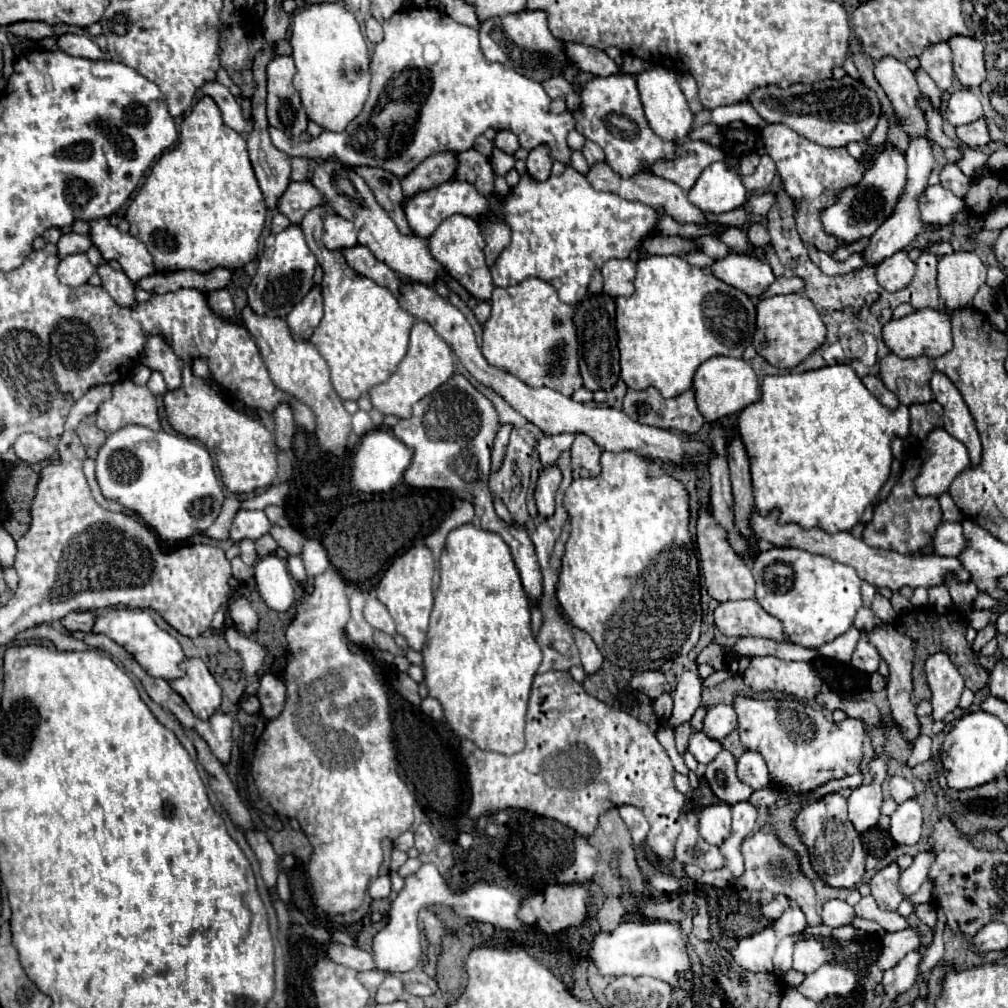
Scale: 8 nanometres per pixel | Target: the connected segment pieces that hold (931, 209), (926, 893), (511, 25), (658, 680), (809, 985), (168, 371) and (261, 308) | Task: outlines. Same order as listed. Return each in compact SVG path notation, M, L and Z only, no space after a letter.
M928 186L920 196L920 220L926 224L950 224L956 212L964 210L964 200L942 186Z
M924 882L922 884L922 888L916 892L916 894L912 894L908 900L914 904L914 906L918 906L918 904L924 904L924 902L930 902L930 898L932 898L932 882Z
M516 12L506 16L488 18L480 26L480 48L488 62L500 62L520 70L520 74L536 80L548 78L548 74L560 74L568 66L568 58L562 50L558 38L554 38L546 24L546 14L536 12Z
M640 672L634 674L630 680L630 686L634 690L644 692L648 698L658 698L664 692L670 692L670 684L664 680L660 672Z
M828 962L820 966L816 972L808 974L804 982L796 986L796 990L812 1002L822 1002L824 998L834 994L851 1000L856 983L857 978L854 972L846 970L844 966Z
M160 334L148 336L148 342L146 342L144 352L142 352L142 364L148 366L150 370L158 370L164 376L170 390L180 386L180 382L182 382L182 374L180 374L182 362L174 354L170 344Z
M290 226L280 234L270 234L266 238L264 254L258 262L256 276L248 288L248 308L260 316L280 316L284 318L314 286L312 274L316 268L316 258L306 246L300 226Z

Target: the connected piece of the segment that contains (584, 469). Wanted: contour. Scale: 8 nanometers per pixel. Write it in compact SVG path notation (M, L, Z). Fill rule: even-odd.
M576 434L572 444L572 472L576 478L592 478L600 472L602 450L586 434Z

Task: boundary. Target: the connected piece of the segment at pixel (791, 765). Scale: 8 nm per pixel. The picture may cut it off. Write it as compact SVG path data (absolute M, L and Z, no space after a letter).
M738 694L734 698L734 710L738 714L738 732L740 742L748 750L756 750L762 754L762 758L768 764L770 780L786 790L786 792L810 792L816 786L828 782L828 780L840 780L844 776L856 774L862 758L862 742L866 736L866 724L858 718L846 718L844 722L828 722L824 720L824 714L804 706L800 700L756 700L744 694Z

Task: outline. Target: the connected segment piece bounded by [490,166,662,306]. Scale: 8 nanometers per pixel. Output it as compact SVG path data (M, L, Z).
M572 166L546 182L536 182L526 174L502 198L502 216L512 230L512 238L490 266L492 280L496 286L512 286L536 276L552 284L564 304L576 306L586 296L592 272L606 260L628 258L654 232L660 214L646 204L594 190Z

